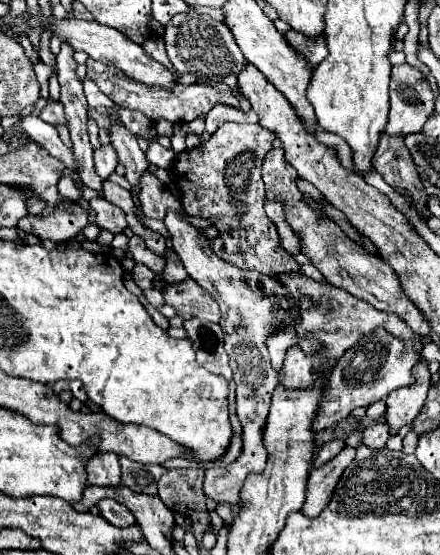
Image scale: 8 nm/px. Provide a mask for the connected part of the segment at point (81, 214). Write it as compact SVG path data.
M74 203L72 211L44 209L40 215L26 215L18 221L18 229L24 233L38 235L40 239L50 239L56 243L70 241L88 225L88 213Z

